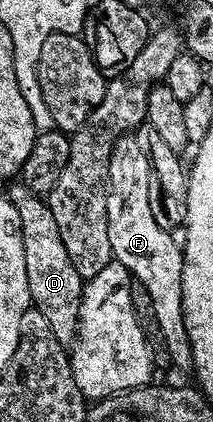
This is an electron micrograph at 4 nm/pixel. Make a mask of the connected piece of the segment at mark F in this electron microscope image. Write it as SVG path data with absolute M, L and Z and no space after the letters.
M129 133L122 136L114 145L110 153L110 169L108 170L106 201L106 217L108 218L108 236L110 237L111 258L117 263L126 265L126 269L132 274L137 284L144 286L148 299L152 302L152 315L156 318L156 327L160 330L160 339L172 358L172 363L180 371L186 373L192 371L192 350L190 349L190 337L186 333L186 321L182 309L182 265L184 253L171 230L160 227L158 221L154 221L154 213L150 213L150 193L152 192L152 164L148 162L148 153L143 142L136 140L135 134Z

